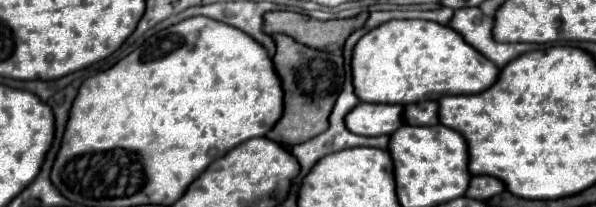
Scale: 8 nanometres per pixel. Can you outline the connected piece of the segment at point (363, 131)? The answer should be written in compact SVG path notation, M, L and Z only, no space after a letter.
M360 102L346 118L350 132L360 136L382 136L394 134L404 126L404 108L386 104L364 104Z

